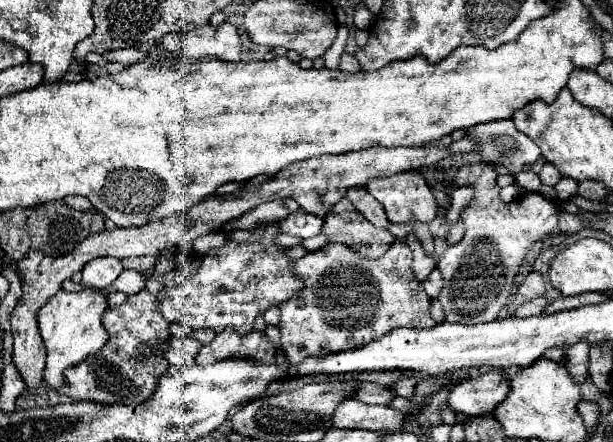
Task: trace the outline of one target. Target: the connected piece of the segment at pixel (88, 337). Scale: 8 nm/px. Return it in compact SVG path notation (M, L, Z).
M83 288L79 292L65 292L59 290L55 296L49 298L49 302L39 310L37 324L41 338L47 348L47 368L43 374L43 380L57 390L65 378L63 370L69 366L75 366L85 360L85 356L99 352L107 342L107 330L103 328L101 316L107 310L107 294L93 288Z

